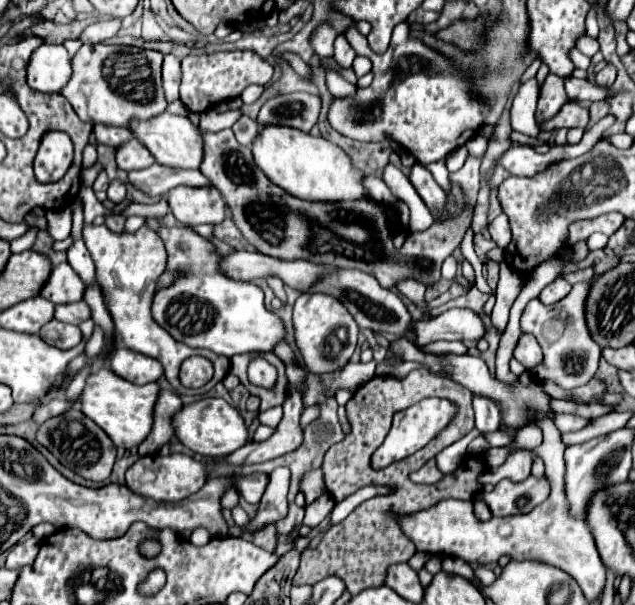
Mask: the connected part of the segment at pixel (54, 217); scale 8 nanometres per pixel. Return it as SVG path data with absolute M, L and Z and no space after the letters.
M62 209L62 211L48 211L48 233L52 235L52 239L62 241L70 235L72 229L72 215L70 209Z

